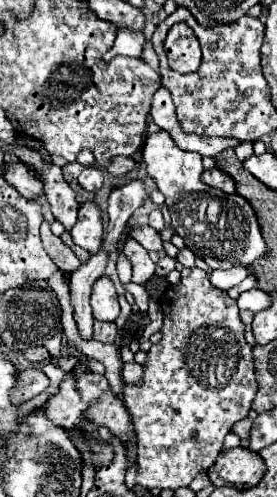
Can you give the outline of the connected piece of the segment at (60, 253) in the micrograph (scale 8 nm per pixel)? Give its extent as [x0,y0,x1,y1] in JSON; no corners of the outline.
[42,222,80,274]

